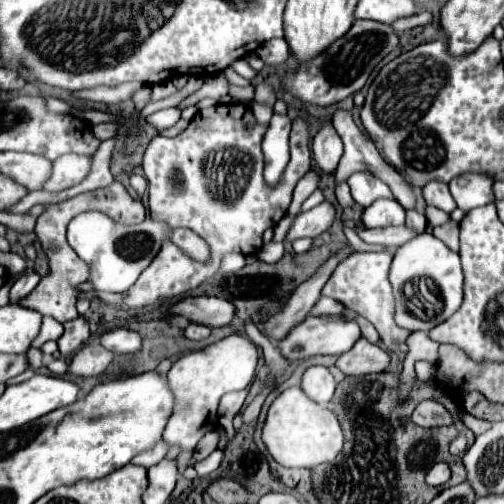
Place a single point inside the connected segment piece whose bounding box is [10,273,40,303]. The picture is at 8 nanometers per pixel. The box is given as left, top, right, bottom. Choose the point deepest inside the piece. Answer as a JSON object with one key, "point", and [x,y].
{"point":[24,285]}

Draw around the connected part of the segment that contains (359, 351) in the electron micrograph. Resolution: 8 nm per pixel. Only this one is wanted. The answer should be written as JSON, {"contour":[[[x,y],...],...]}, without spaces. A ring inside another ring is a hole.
{"contour":[[[362,337],[360,341],[356,341],[356,345],[350,351],[338,357],[336,367],[346,375],[368,375],[368,373],[386,371],[388,363],[390,363],[390,355],[382,347]]]}

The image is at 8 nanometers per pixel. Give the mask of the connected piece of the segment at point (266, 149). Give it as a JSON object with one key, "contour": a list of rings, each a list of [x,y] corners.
{"contour":[[[274,113],[268,125],[268,131],[262,139],[262,153],[264,153],[264,179],[270,185],[276,185],[284,167],[290,161],[288,151],[288,137],[290,137],[292,123],[288,117]]]}

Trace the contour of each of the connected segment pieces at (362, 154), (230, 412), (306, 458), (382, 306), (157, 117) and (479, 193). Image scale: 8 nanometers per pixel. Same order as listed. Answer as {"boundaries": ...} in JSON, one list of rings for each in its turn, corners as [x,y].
{"boundaries":[[[[342,109],[336,111],[334,117],[332,117],[332,125],[334,125],[336,133],[340,135],[340,139],[342,139],[342,143],[344,143],[344,155],[342,155],[342,159],[340,159],[340,165],[338,165],[336,173],[334,173],[336,185],[340,185],[342,181],[346,181],[352,171],[362,171],[362,169],[364,169],[364,171],[374,171],[374,175],[380,177],[380,179],[392,189],[394,199],[396,199],[402,207],[406,207],[406,209],[416,209],[416,193],[414,193],[412,185],[406,183],[406,179],[404,179],[394,167],[390,167],[390,165],[382,159],[382,155],[378,153],[378,149],[374,147],[374,143],[370,141],[370,137],[356,127],[356,123],[354,123],[354,119],[352,119],[352,113],[350,113],[350,111],[342,111]]],[[[248,389],[238,391],[238,393],[228,393],[228,395],[224,395],[224,399],[220,401],[220,425],[222,425],[222,427],[226,429],[226,433],[228,433],[228,443],[230,443],[230,441],[234,439],[234,435],[236,435],[236,431],[234,431],[234,427],[232,427],[232,419],[234,419],[234,415],[242,409],[246,395],[248,395]]],[[[300,387],[282,391],[268,409],[268,417],[262,429],[262,439],[270,455],[284,467],[316,467],[336,459],[344,445],[344,433],[338,417],[324,405],[314,403]]],[[[378,251],[378,253],[352,253],[344,261],[338,263],[334,273],[330,275],[328,283],[324,285],[324,295],[342,301],[348,309],[356,311],[358,315],[366,317],[380,333],[382,343],[386,345],[388,351],[396,353],[400,361],[404,361],[404,353],[400,351],[400,343],[404,343],[410,337],[408,329],[396,327],[394,321],[394,293],[392,293],[392,283],[388,279],[390,273],[390,263],[392,263],[392,253],[390,251]]],[[[167,108],[159,110],[148,117],[145,121],[157,130],[167,129],[173,126],[180,119],[180,110],[177,108]]],[[[464,173],[450,181],[450,193],[464,211],[494,201],[492,187],[480,187],[480,173]]]]}

